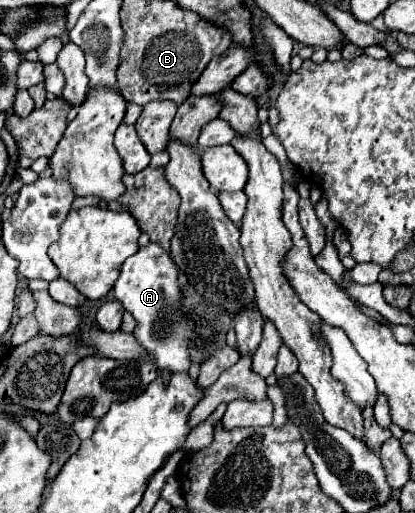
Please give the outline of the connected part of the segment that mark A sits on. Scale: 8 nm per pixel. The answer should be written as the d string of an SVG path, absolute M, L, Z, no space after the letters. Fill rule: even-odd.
M149 243L145 249L139 249L131 255L123 267L121 275L113 287L115 299L135 317L137 329L133 331L139 343L147 349L143 361L153 361L159 369L169 369L173 373L187 373L191 361L187 361L187 341L191 333L191 323L181 315L181 291L177 283L177 267L171 261L169 253L155 243Z

